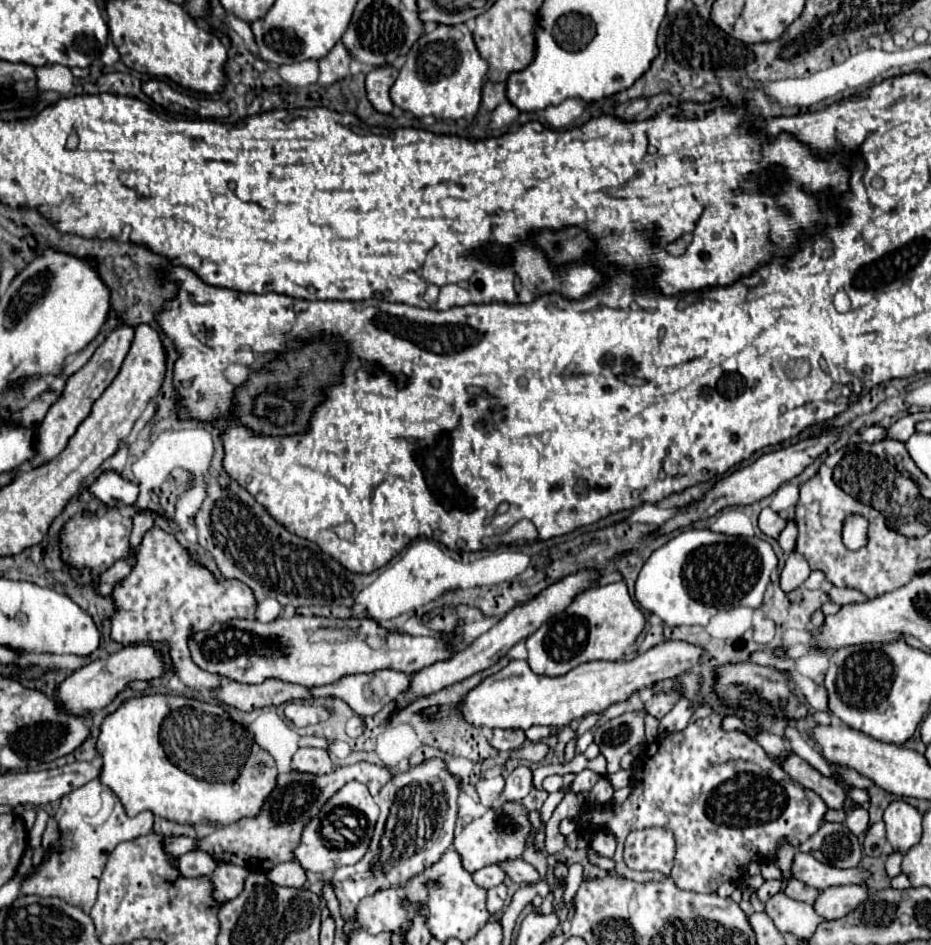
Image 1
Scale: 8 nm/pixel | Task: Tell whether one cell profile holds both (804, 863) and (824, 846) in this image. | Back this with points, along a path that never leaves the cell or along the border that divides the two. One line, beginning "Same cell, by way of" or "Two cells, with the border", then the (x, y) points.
Two cells, with the border (798, 852), (809, 853), (809, 855), (815, 857), (817, 861), (822, 861), (824, 864), (832, 865), (833, 867), (846, 869), (859, 866)

